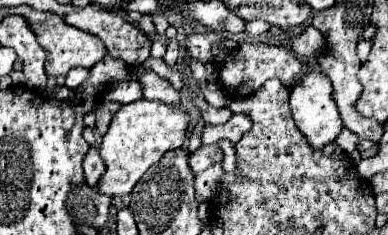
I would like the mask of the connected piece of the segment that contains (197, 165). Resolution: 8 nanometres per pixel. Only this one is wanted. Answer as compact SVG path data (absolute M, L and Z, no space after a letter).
M211 144L211 146L201 146L197 148L191 156L189 156L189 168L191 172L197 176L201 174L203 170L207 170L209 166L217 164L223 160L223 150L217 146L217 144Z

